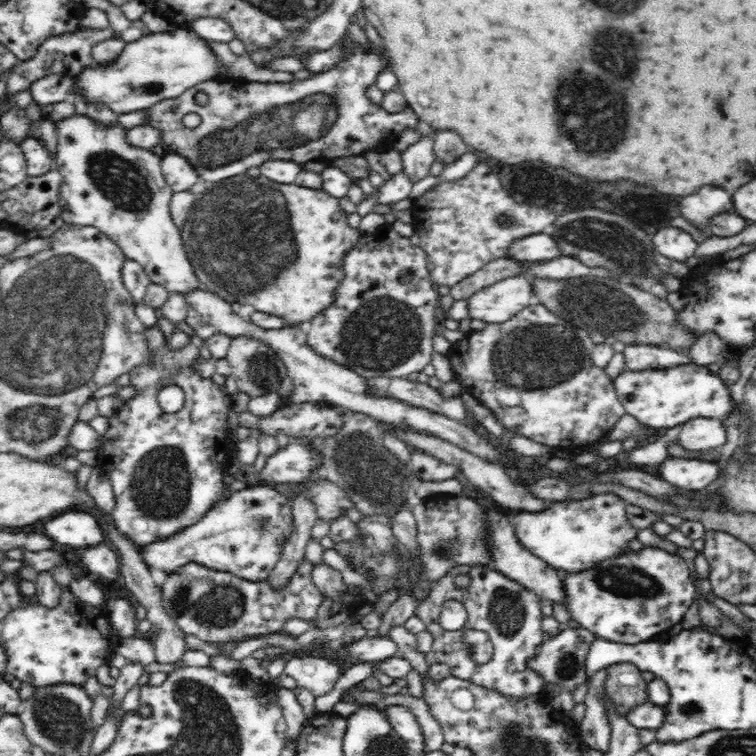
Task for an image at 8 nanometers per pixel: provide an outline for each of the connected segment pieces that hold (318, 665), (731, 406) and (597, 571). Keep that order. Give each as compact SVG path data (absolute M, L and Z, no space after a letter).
M295 653L285 662L284 672L315 697L324 696L341 675L339 666L326 658L305 654L301 658Z
M692 362L680 363L673 367L648 368L635 371L625 369L616 378L613 385L617 397L624 405L625 412L638 419L640 423L652 428L672 428L683 425L688 419L704 417L720 419L722 422L735 409L746 416L741 428L748 428L747 416L751 411L747 404L735 404L730 398L728 385L705 366L698 366Z
M644 547L640 552L628 550L621 555L598 560L593 567L563 574L561 584L564 605L571 618L595 636L620 643L646 642L665 634L673 625L681 622L698 594L686 562L677 554L655 547Z

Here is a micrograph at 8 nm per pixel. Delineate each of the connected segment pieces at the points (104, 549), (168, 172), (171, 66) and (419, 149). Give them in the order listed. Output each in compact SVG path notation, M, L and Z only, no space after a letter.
M100 542L98 546L84 548L70 547L70 552L86 566L89 573L109 581L115 581L120 574L120 558L108 543Z
M173 152L162 157L161 169L165 181L172 187L173 192L188 191L199 177L185 157Z
M174 26L172 31L162 33L150 33L148 36L137 39L135 42L126 44L121 54L116 59L110 60L108 64L95 64L82 69L72 79L73 91L71 94L82 98L87 105L105 105L106 108L116 111L118 114L141 111L144 112L149 106L154 106L162 99L169 99L184 94L188 88L194 88L200 82L208 80L219 81L214 78L218 70L218 57L210 49L208 42L200 39L198 34L187 28L187 26Z
M434 133L421 137L416 144L408 146L402 152L402 165L404 174L408 179L417 182L429 175L430 166L436 161L433 152Z

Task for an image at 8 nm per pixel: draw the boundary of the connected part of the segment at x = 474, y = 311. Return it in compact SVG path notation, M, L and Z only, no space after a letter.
M524 276L495 282L465 300L468 317L490 324L506 322L524 307L538 303L530 279Z

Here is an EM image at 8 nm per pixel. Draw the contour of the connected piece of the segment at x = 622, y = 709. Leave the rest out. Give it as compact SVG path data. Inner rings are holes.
M628 662L617 663L605 668L606 678L603 682L605 693L612 701L614 711L627 716L627 712L640 703L649 700L645 693L647 682L641 670Z

